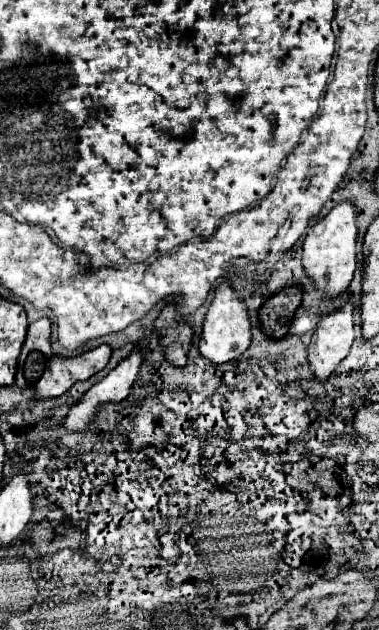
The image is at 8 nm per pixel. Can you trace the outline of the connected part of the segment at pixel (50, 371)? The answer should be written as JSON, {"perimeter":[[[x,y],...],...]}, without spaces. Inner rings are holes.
{"perimeter":[[[101,344],[93,350],[87,350],[75,358],[61,358],[57,354],[43,352],[47,358],[45,372],[35,382],[37,398],[55,398],[65,394],[75,382],[87,380],[99,370],[103,370],[111,358],[111,346]]]}

